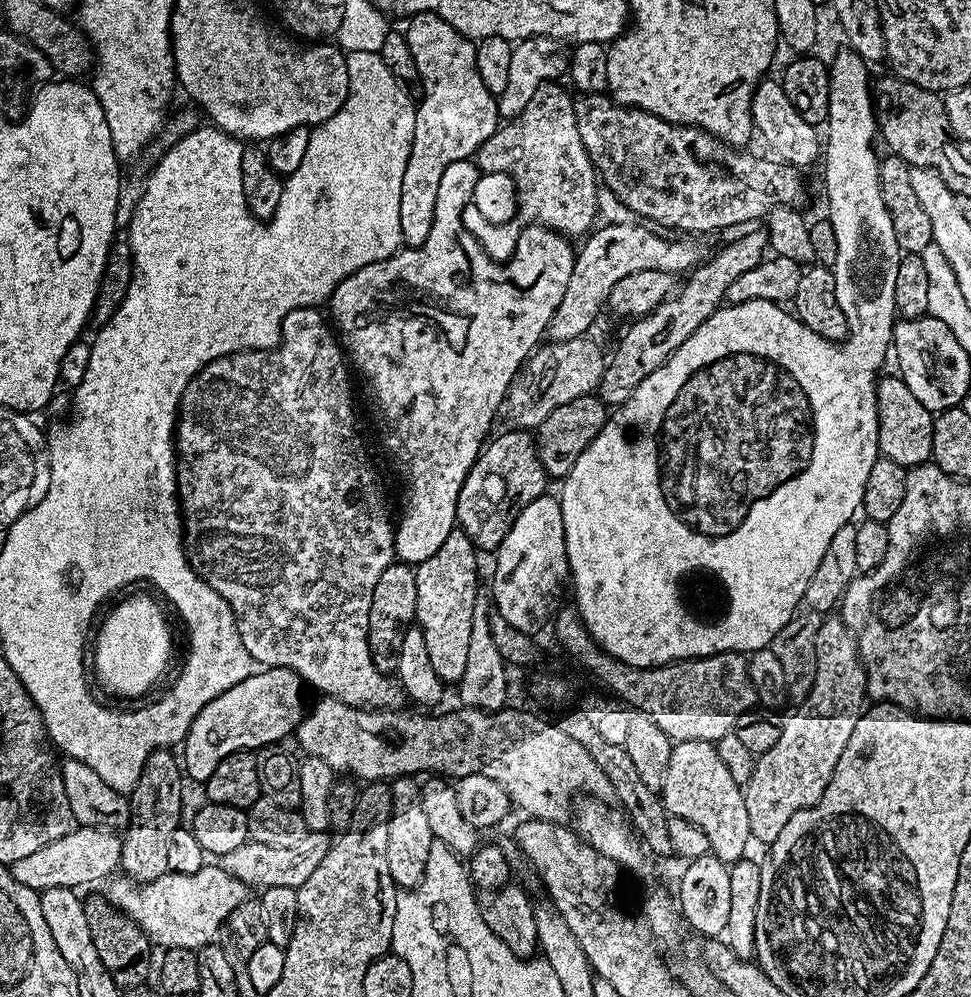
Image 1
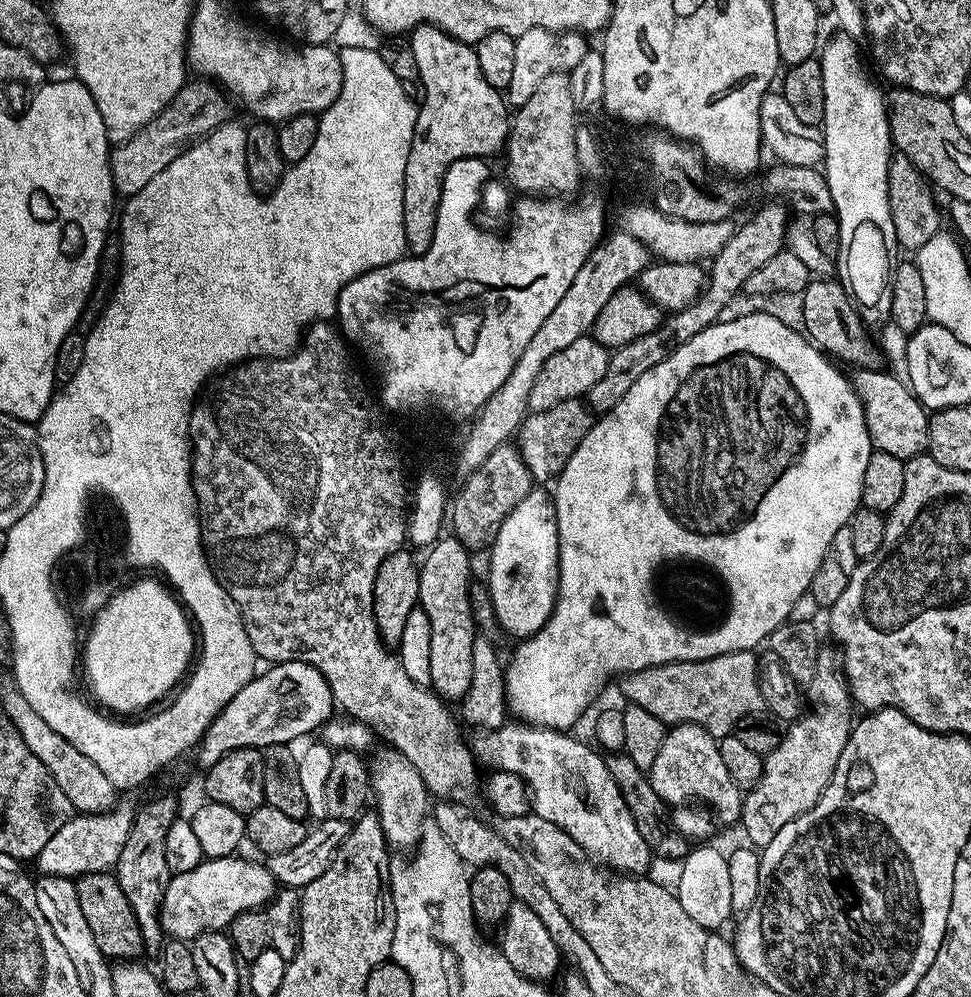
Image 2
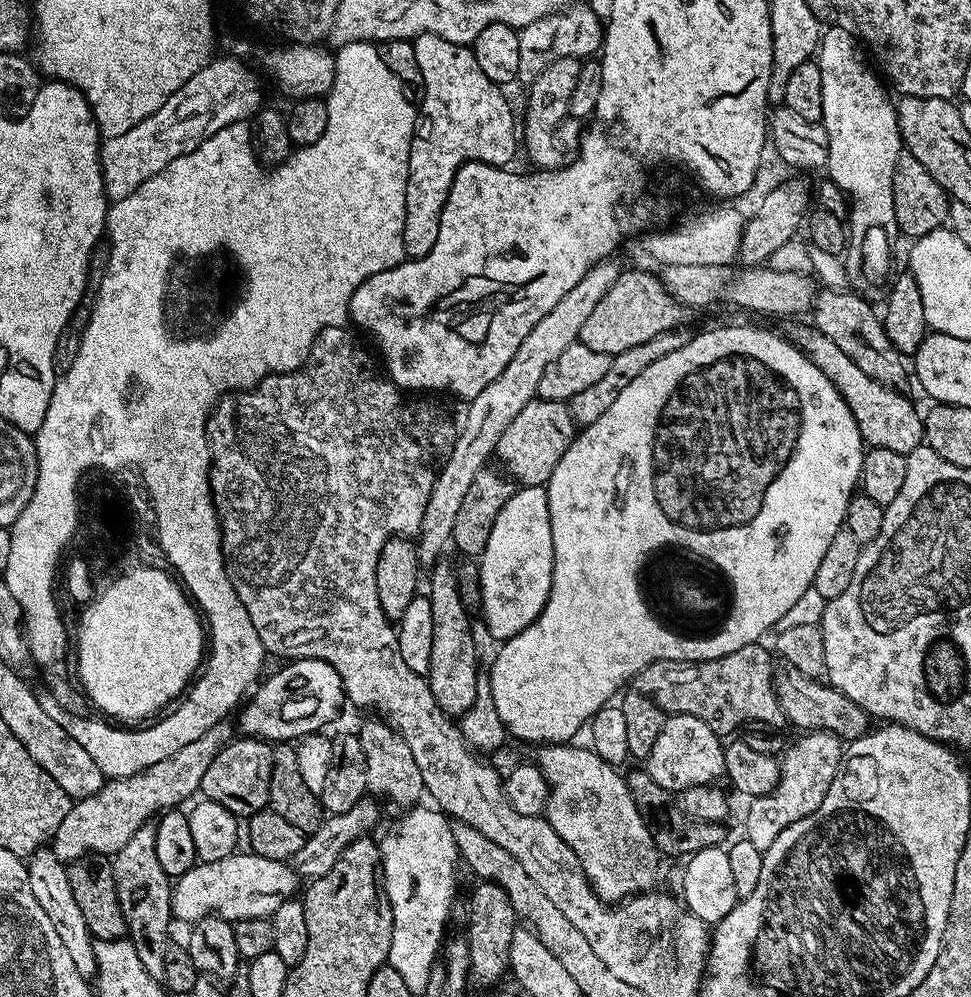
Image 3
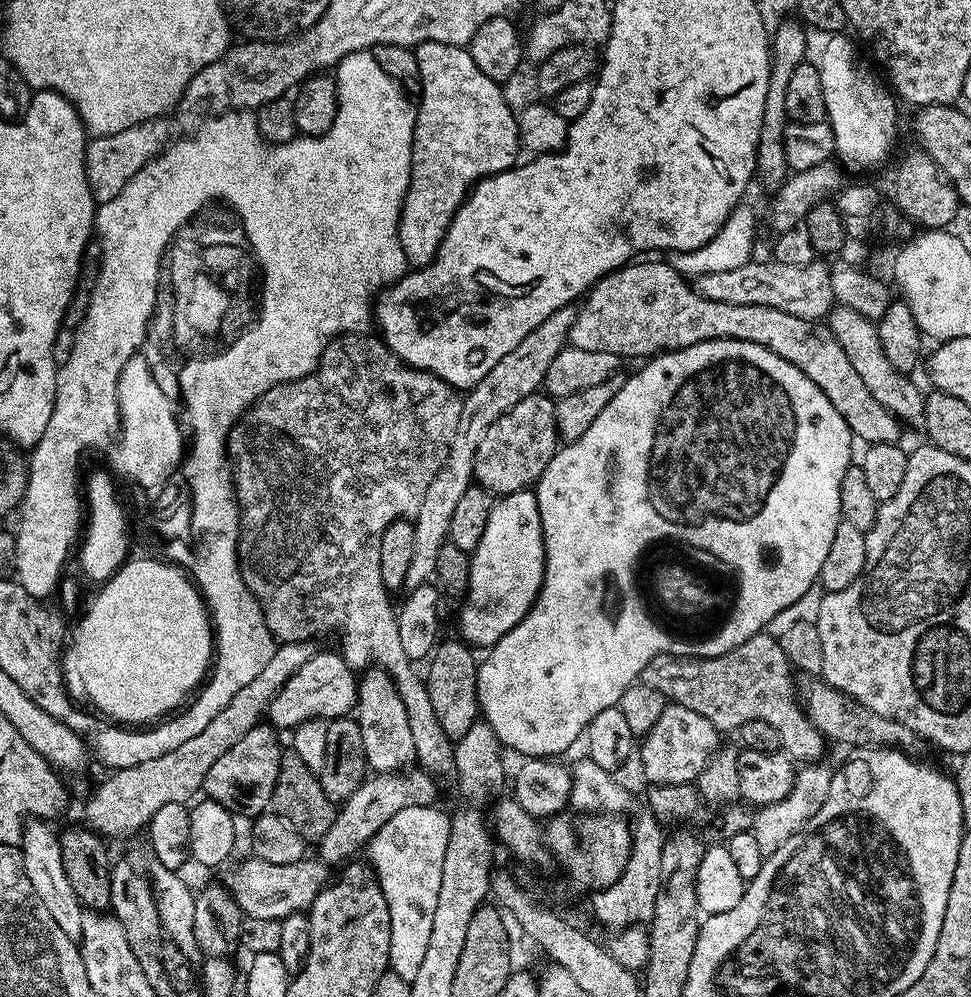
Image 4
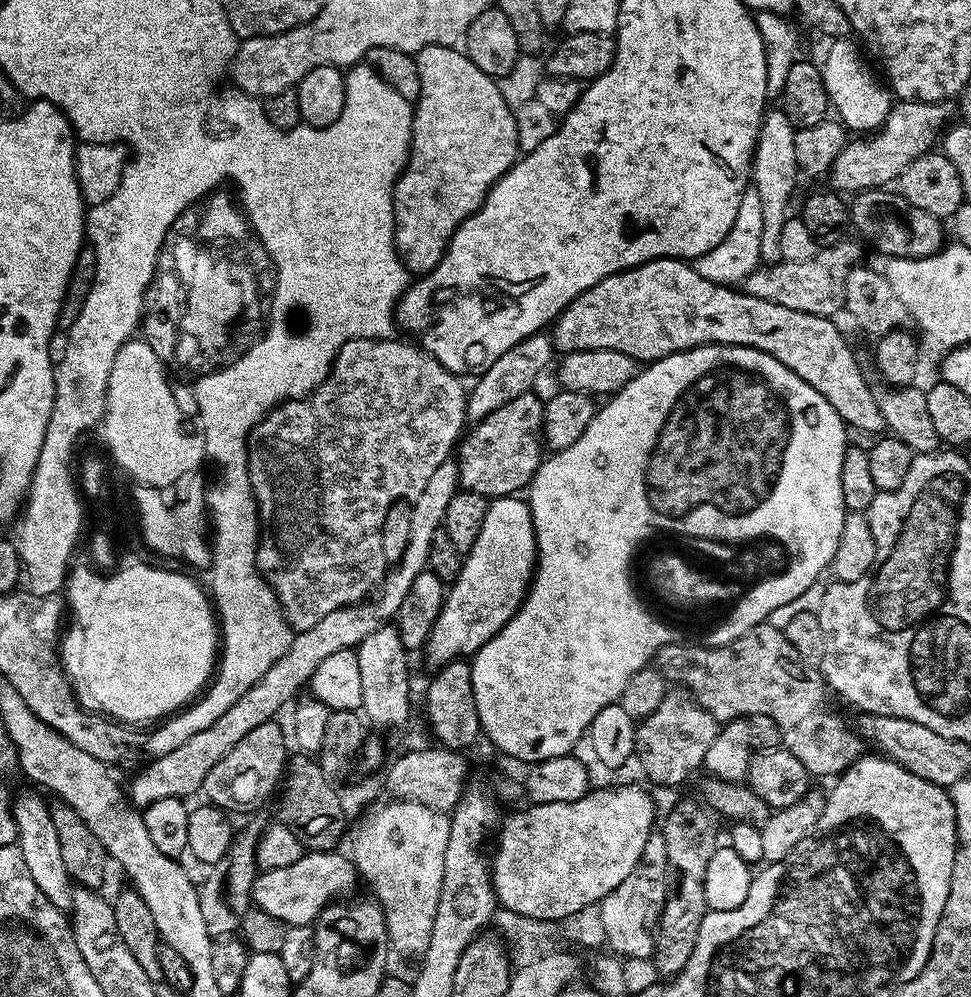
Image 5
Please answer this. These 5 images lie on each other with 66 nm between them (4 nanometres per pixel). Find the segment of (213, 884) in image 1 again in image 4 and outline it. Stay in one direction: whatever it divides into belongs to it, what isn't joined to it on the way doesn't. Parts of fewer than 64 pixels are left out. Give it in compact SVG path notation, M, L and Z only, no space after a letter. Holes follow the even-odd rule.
M247 858L232 872L230 891L236 899L244 916L254 918L274 918L281 921L285 916L295 912L304 912L311 908L314 898L329 883L329 865L319 859L305 858L293 865L279 865L264 862L255 858Z

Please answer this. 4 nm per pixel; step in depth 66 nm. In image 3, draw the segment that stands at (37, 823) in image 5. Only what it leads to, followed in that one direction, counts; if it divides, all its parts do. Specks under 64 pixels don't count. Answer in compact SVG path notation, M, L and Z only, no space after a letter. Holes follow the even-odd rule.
M43 846L33 852L26 860L28 866L28 877L30 878L30 890L34 890L34 898L38 898L38 906L42 906L42 911L50 918L54 931L58 938L66 946L66 951L70 954L74 966L78 966L78 974L82 978L91 981L96 974L96 959L94 958L94 937L86 926L86 919L82 916L78 905L74 902L73 891L70 890L70 883L67 877L65 861L59 860L51 847Z

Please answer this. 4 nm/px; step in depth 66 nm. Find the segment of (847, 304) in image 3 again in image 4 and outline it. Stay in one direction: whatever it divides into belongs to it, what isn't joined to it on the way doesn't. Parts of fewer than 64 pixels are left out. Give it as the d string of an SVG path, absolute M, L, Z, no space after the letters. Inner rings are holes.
M843 306L833 307L826 317L826 323L838 338L842 350L846 350L846 358L850 358L850 366L854 366L858 378L866 382L866 390L870 390L870 394L874 394L874 398L878 398L878 402L882 402L882 406L886 406L886 410L905 425L923 425L925 393L920 392L911 375L894 370L890 358L886 358L886 350L882 350L876 324L858 314L858 310L850 310Z

